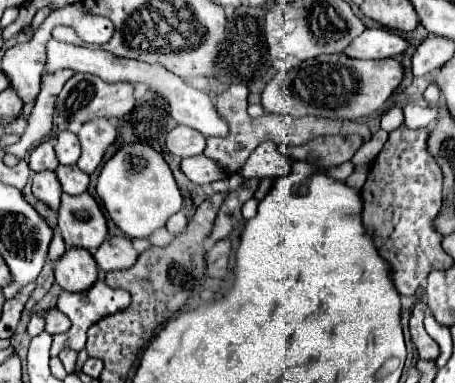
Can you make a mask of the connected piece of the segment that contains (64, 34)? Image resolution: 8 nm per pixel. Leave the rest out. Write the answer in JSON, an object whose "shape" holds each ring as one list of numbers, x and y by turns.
{"shape":[[63,25,55,27,55,29,53,29,53,37,55,37,55,39,61,39,63,43,77,43,77,45,83,45,83,41,77,37,77,33,75,33,71,27,63,27]]}

